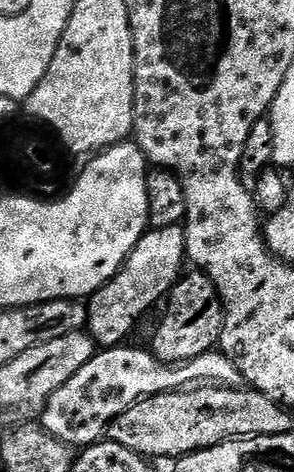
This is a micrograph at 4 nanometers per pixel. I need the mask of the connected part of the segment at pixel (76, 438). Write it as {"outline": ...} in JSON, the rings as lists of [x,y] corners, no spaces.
{"outline":[[[107,348],[95,351],[94,356],[46,404],[40,423],[60,442],[75,450],[89,448],[107,435],[110,423],[124,410],[146,396],[161,392],[176,392],[191,386],[202,386],[209,382],[214,386],[238,386],[243,383],[236,366],[221,351],[211,350],[183,364],[164,364],[153,351],[142,348]]]}

